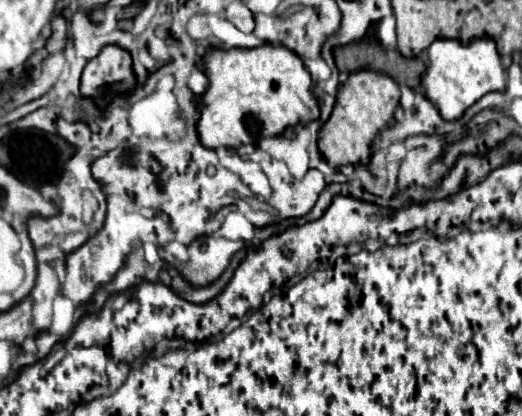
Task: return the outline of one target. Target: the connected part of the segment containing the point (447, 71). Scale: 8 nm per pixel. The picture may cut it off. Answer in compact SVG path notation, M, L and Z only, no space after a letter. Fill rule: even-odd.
M490 38L472 40L468 46L462 46L458 40L434 40L428 48L428 60L430 66L422 76L422 90L438 106L444 120L456 122L484 94L506 90L506 70Z

